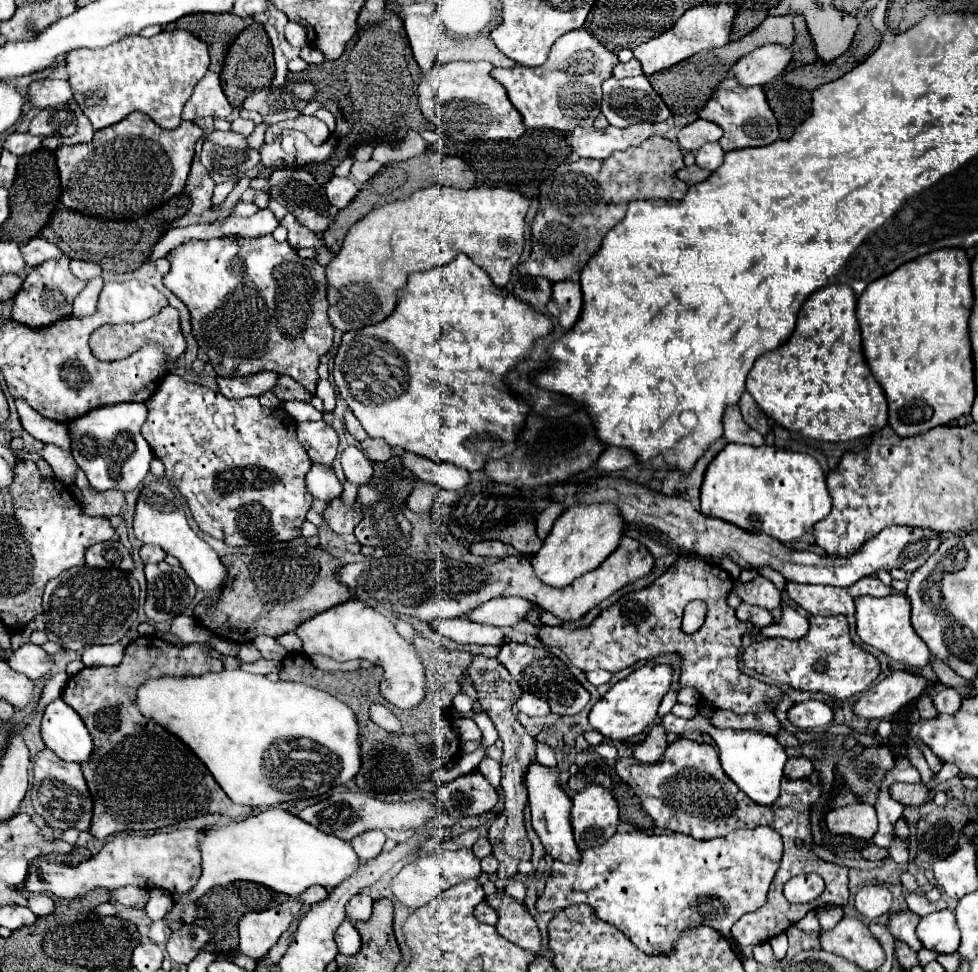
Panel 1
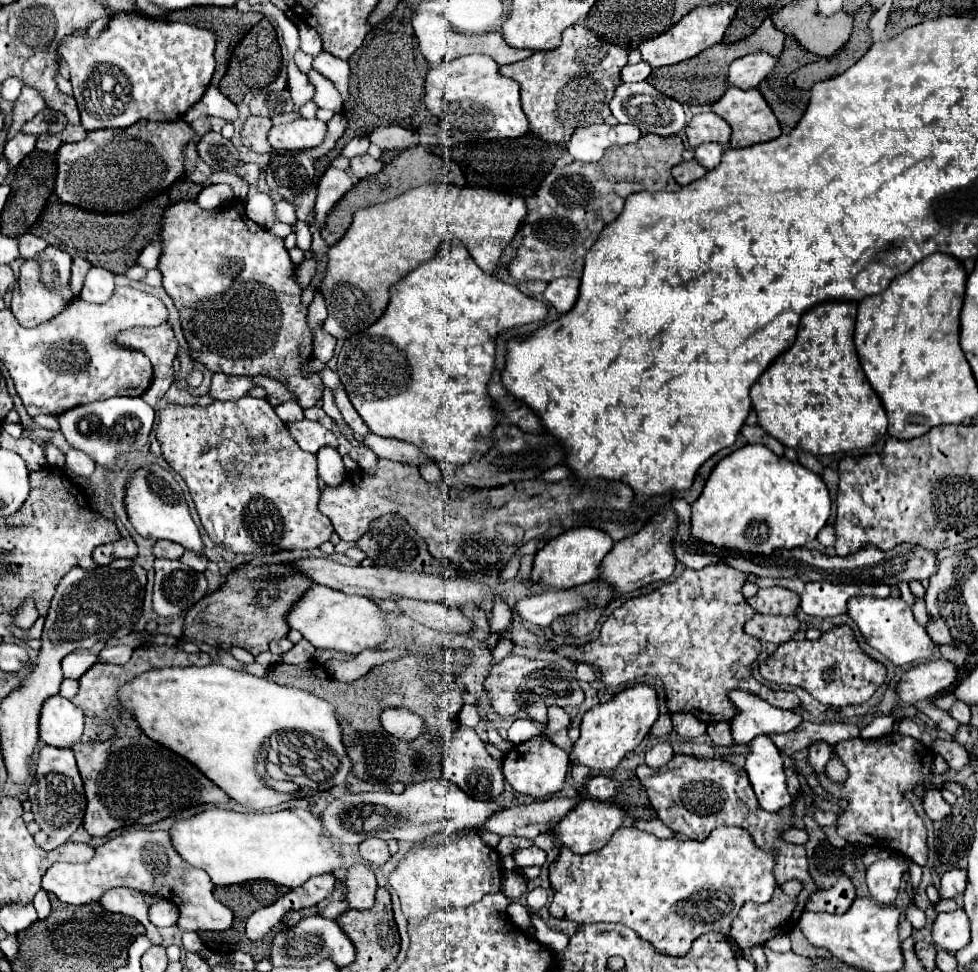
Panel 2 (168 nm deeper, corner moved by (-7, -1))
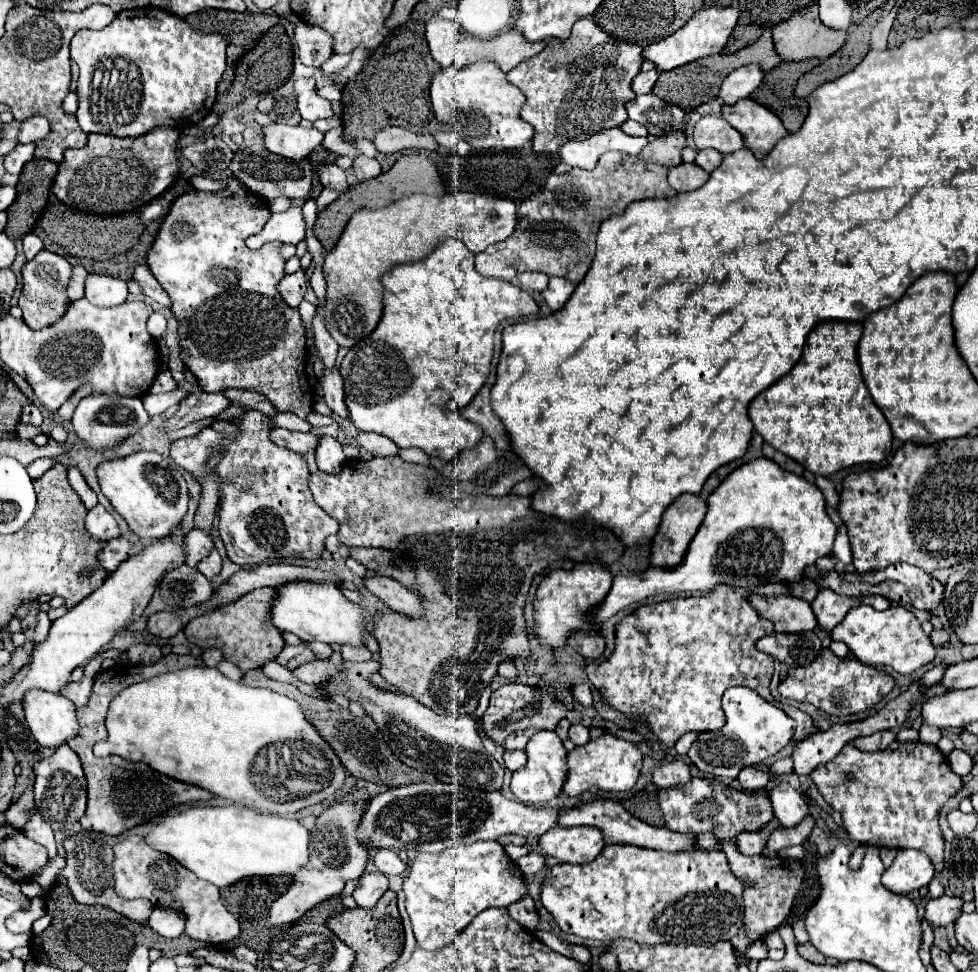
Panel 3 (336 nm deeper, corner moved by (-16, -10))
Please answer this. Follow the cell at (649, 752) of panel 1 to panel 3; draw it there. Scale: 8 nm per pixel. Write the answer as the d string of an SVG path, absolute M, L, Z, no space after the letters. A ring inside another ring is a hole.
M674 760L674 762L664 762L654 770L654 784L656 786L676 786L676 784L684 784L688 782L690 770L688 764L682 760Z

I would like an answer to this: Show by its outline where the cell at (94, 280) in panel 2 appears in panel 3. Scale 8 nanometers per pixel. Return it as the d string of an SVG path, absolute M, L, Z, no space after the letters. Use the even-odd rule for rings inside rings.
M88 274L86 300L94 306L120 306L128 298L128 286L120 278Z

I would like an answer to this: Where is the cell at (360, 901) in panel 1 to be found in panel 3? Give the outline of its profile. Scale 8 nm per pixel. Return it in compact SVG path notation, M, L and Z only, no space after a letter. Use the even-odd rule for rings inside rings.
M380 872L362 874L358 878L358 886L354 890L354 900L360 908L374 908L382 894L388 890L388 878Z

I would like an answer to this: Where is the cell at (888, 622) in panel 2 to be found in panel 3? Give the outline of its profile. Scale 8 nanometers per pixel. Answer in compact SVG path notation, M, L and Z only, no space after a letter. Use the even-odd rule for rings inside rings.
M860 604L844 616L840 626L832 630L832 640L844 642L864 664L890 666L900 674L912 674L936 658L936 648L924 634L918 618L914 612L904 610L904 606L890 606L888 610L878 612L872 606Z

